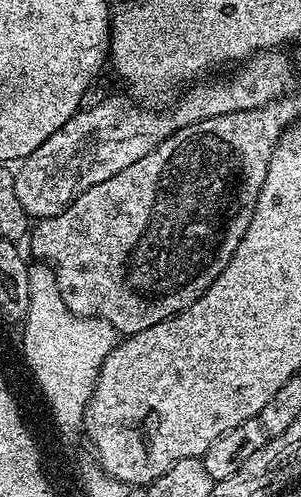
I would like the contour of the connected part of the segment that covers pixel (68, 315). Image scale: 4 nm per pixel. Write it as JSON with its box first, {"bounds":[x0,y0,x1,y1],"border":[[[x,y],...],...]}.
{"bounds":[25,263,116,424],"border":[[[33,263],[28,269],[28,281],[30,306],[29,318],[25,322],[28,359],[60,421],[72,424],[84,420],[102,362],[116,349],[116,328],[97,316],[75,316],[66,302],[62,302],[56,273],[47,263]]]}

